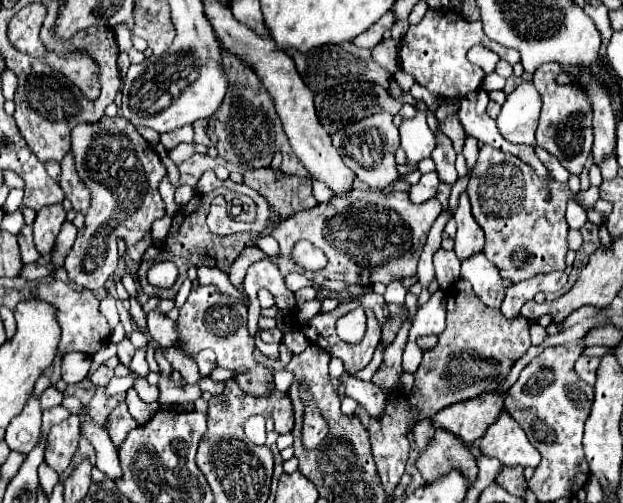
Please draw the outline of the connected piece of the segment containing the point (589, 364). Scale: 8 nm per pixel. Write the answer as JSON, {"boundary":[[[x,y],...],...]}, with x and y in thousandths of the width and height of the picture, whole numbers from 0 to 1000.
{"boundary":[[[933,708],[933,712],[926,716],[926,724],[923,724],[926,748],[929,748],[933,755],[939,755],[942,763],[952,767],[955,755],[958,755],[958,732],[961,732],[961,720],[965,720],[965,712],[955,712],[955,708],[939,712],[939,708]]]}

